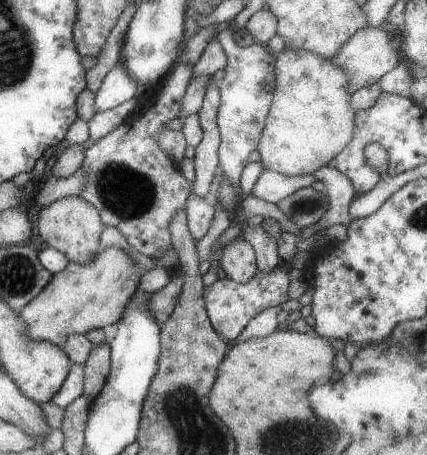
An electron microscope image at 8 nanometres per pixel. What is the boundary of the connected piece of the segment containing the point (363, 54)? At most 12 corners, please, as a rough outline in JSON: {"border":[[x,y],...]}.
{"border":[[380,27],[356,32],[334,57],[351,92],[396,67],[396,45]]}

